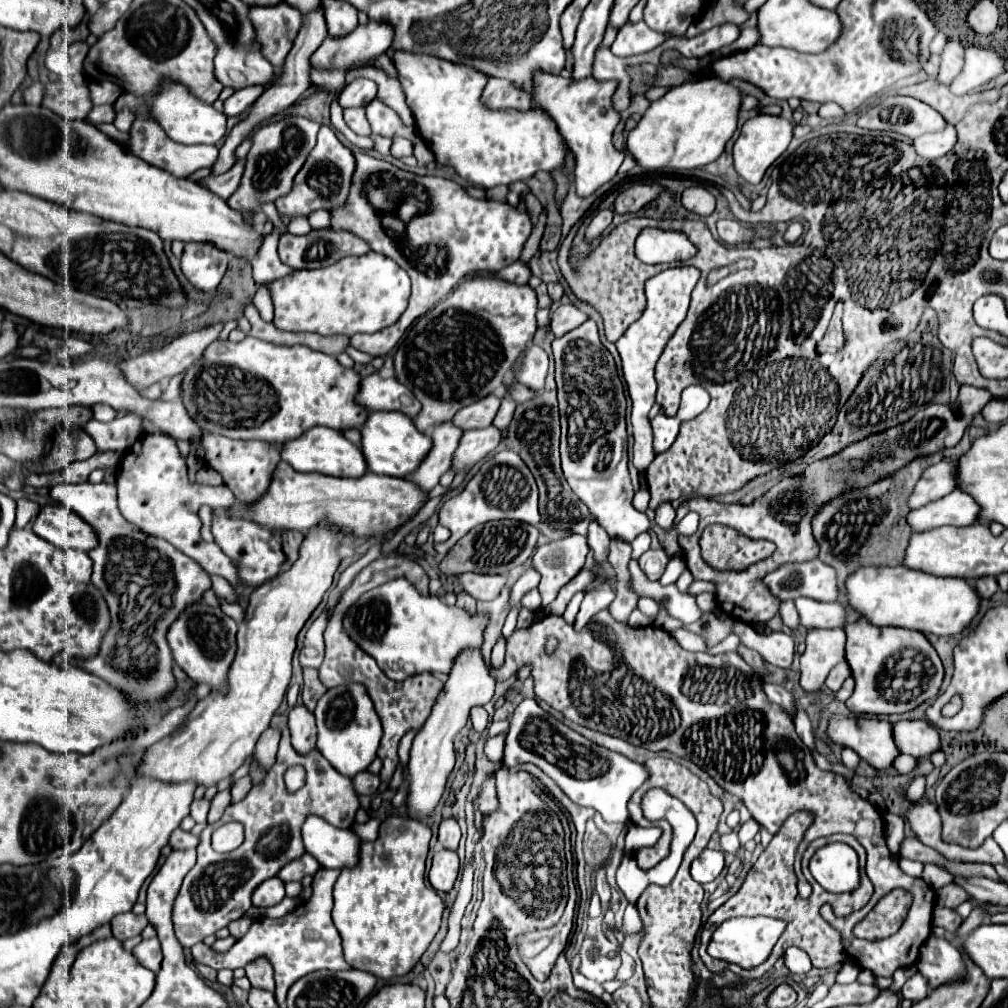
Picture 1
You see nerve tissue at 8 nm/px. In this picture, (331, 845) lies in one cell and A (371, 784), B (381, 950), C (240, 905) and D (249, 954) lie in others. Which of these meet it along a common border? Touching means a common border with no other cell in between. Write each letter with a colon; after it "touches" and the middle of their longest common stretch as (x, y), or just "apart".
A: apart
B: touches (357, 858)
C: touches (324, 820)
D: touches (331, 868)

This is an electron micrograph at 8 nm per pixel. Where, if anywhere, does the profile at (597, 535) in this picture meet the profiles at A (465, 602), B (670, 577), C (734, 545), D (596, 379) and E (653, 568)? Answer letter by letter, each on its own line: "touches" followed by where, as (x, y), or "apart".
A: apart
B: apart
C: apart
D: touches (602, 528)
E: apart

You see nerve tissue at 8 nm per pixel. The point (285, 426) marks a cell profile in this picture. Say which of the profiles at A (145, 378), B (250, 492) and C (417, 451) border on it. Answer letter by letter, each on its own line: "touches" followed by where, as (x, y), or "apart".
A: touches (201, 356)
B: touches (239, 439)
C: touches (364, 421)

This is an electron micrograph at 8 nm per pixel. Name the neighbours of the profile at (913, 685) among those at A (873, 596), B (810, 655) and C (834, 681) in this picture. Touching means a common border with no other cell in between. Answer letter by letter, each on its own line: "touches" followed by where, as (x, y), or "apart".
A: touches (891, 626)
B: touches (845, 644)
C: touches (848, 666)

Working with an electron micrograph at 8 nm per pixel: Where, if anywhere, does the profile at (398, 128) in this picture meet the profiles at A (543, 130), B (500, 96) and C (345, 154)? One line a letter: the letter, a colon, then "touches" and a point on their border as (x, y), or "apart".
A: touches (418, 133)
B: apart
C: apart

